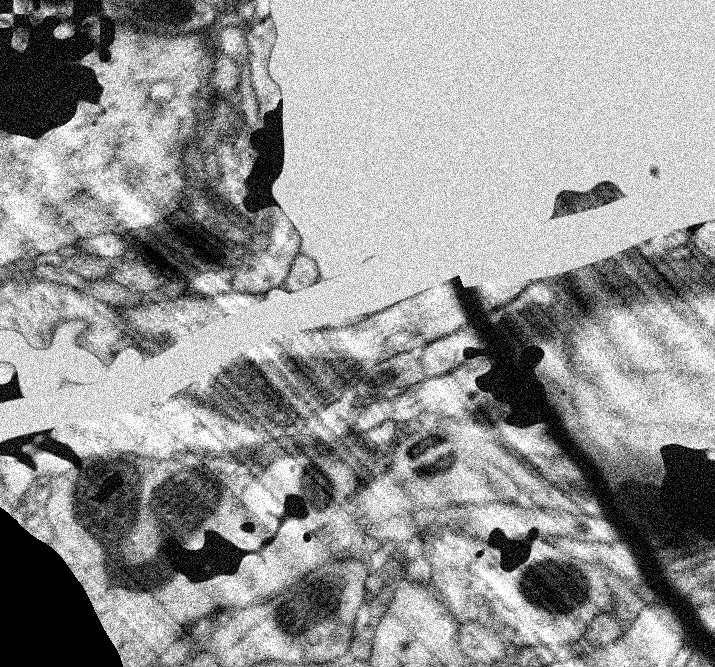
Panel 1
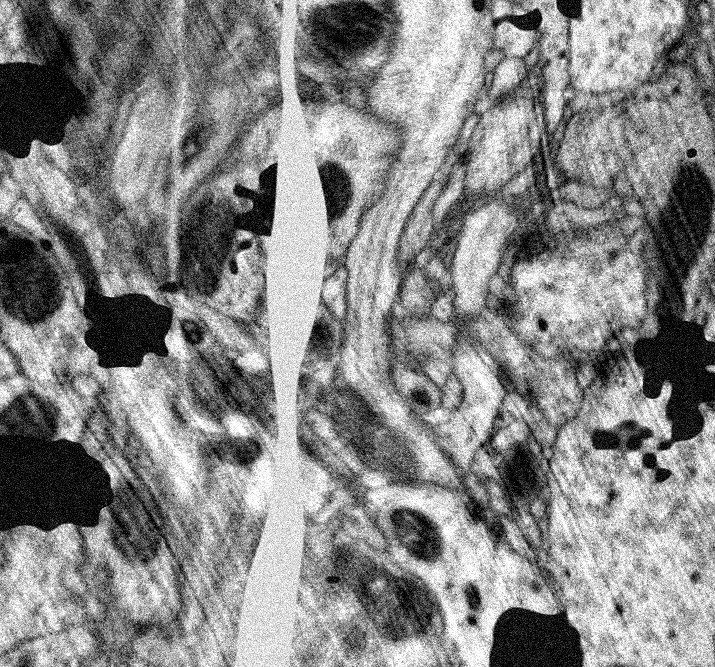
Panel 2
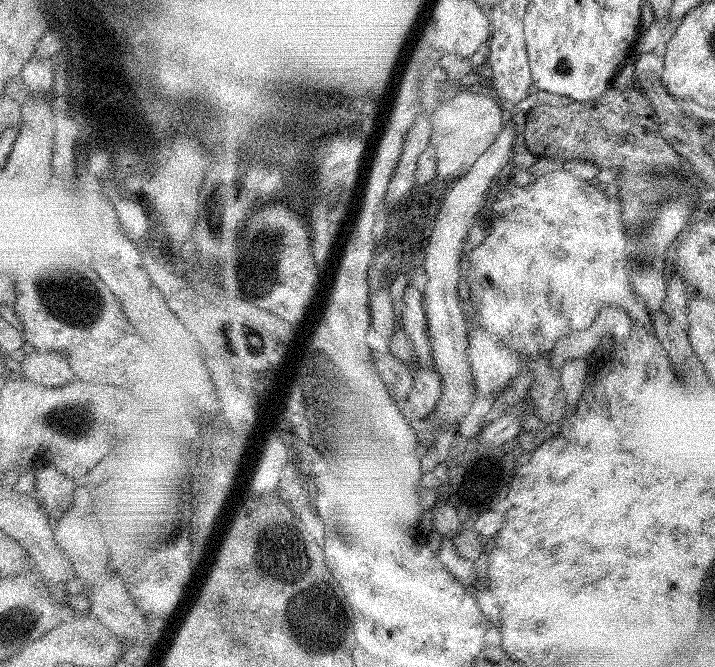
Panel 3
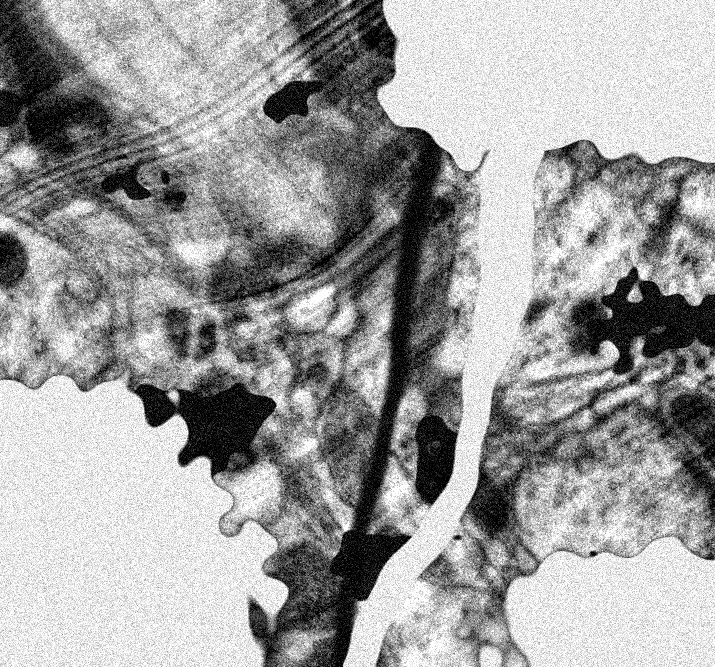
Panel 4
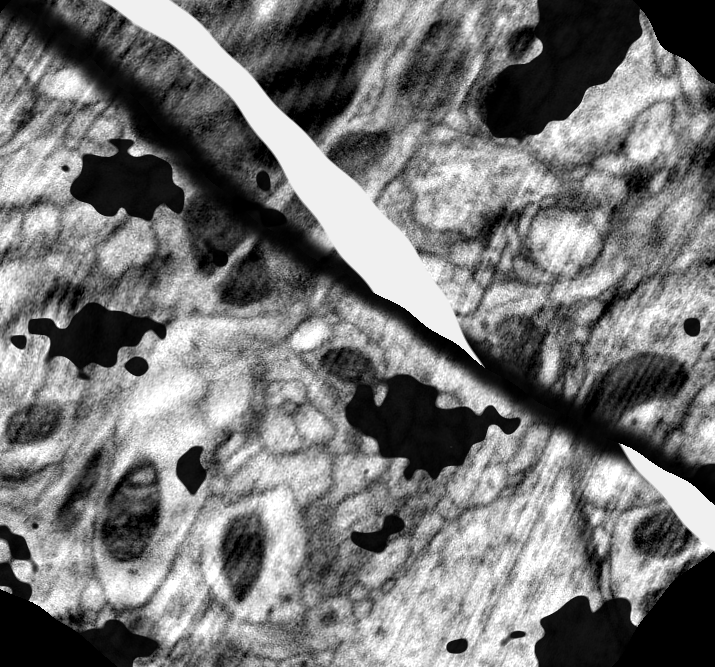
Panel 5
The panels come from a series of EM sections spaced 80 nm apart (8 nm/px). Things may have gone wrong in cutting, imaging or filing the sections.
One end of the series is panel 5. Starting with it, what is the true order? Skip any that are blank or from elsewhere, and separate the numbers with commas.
5, 2, 3, 1, 4

